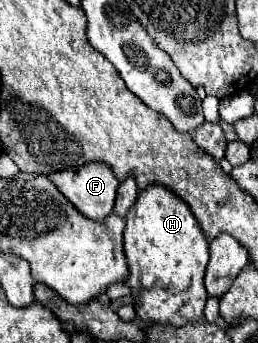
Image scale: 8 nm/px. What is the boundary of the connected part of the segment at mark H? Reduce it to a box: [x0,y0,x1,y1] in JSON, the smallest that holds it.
[124,185,210,325]

